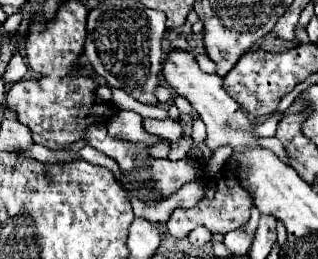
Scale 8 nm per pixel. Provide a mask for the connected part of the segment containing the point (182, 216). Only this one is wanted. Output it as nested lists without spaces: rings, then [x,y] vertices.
[[[224,165],[218,173],[210,173],[204,177],[204,197],[196,207],[174,209],[174,213],[168,219],[168,233],[180,239],[180,237],[190,235],[190,231],[196,229],[198,225],[204,225],[210,233],[226,235],[242,227],[250,219],[250,203],[252,203],[250,193],[244,191],[240,183],[236,183],[236,175],[232,175],[232,171],[228,171],[228,165]]]

